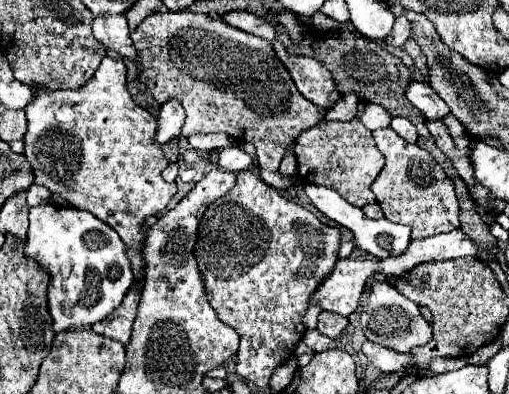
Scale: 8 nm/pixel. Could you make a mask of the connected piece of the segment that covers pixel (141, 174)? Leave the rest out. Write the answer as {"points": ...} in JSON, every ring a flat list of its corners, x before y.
{"points":[[105,56,99,70,85,86,79,90,39,90,35,92,35,100,25,108,25,112,29,126,23,142,25,156,35,174,35,184,45,186,49,192,65,198,67,204,79,210,87,210,109,224,125,242,127,258,135,276,133,284,141,284,145,266,141,256,141,230,145,226,145,218,155,216,169,206,171,198,177,194,177,184,169,184,161,178,161,172,167,166,167,158,161,152,161,144,153,142,155,118,131,100,125,88,125,64]]}

